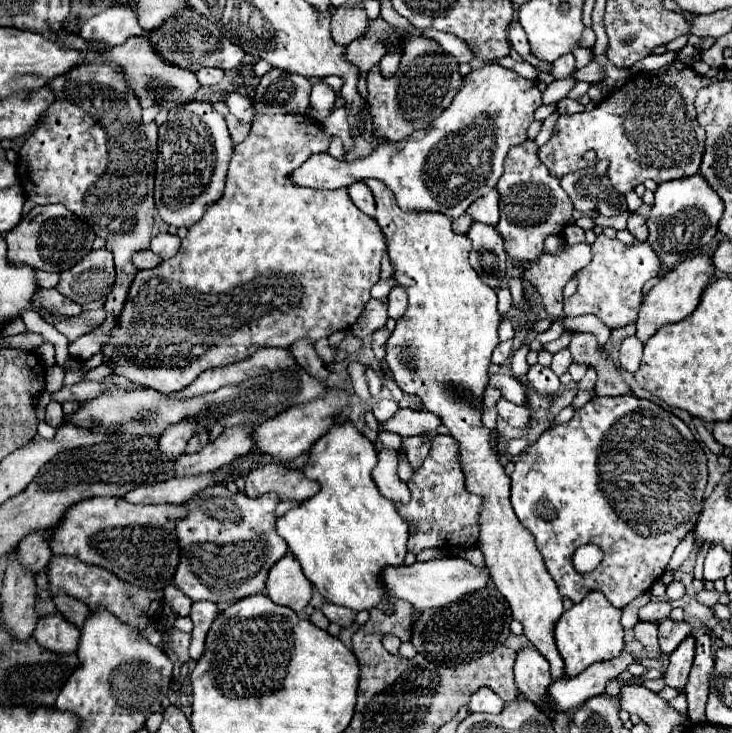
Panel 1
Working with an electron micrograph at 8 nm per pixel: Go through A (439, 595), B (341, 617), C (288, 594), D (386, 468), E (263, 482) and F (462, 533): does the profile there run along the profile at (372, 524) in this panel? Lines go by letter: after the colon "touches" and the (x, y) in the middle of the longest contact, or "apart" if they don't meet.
A: touches (382, 573)
B: touches (342, 605)
C: touches (301, 569)
D: touches (375, 482)
E: touches (315, 481)
F: touches (402, 515)

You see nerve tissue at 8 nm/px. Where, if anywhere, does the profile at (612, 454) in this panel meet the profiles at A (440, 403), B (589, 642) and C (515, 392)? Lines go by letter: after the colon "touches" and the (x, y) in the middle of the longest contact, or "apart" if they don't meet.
A: touches (534, 539)
B: touches (603, 595)
C: apart

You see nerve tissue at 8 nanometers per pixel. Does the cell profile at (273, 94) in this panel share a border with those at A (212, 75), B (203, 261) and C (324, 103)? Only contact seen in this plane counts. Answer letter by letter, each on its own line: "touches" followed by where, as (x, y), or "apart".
A: apart
B: touches (279, 113)
C: touches (309, 96)

